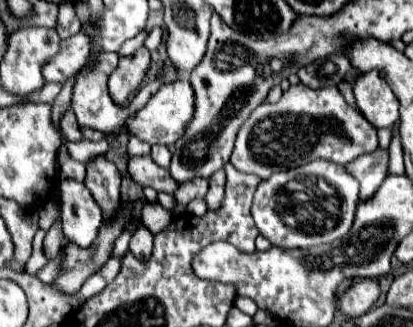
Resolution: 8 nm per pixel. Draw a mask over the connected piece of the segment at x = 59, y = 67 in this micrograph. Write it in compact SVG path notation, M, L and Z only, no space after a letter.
M84 33L60 41L60 53L52 61L44 63L44 81L46 83L66 83L78 69L82 69L92 51L90 39Z

